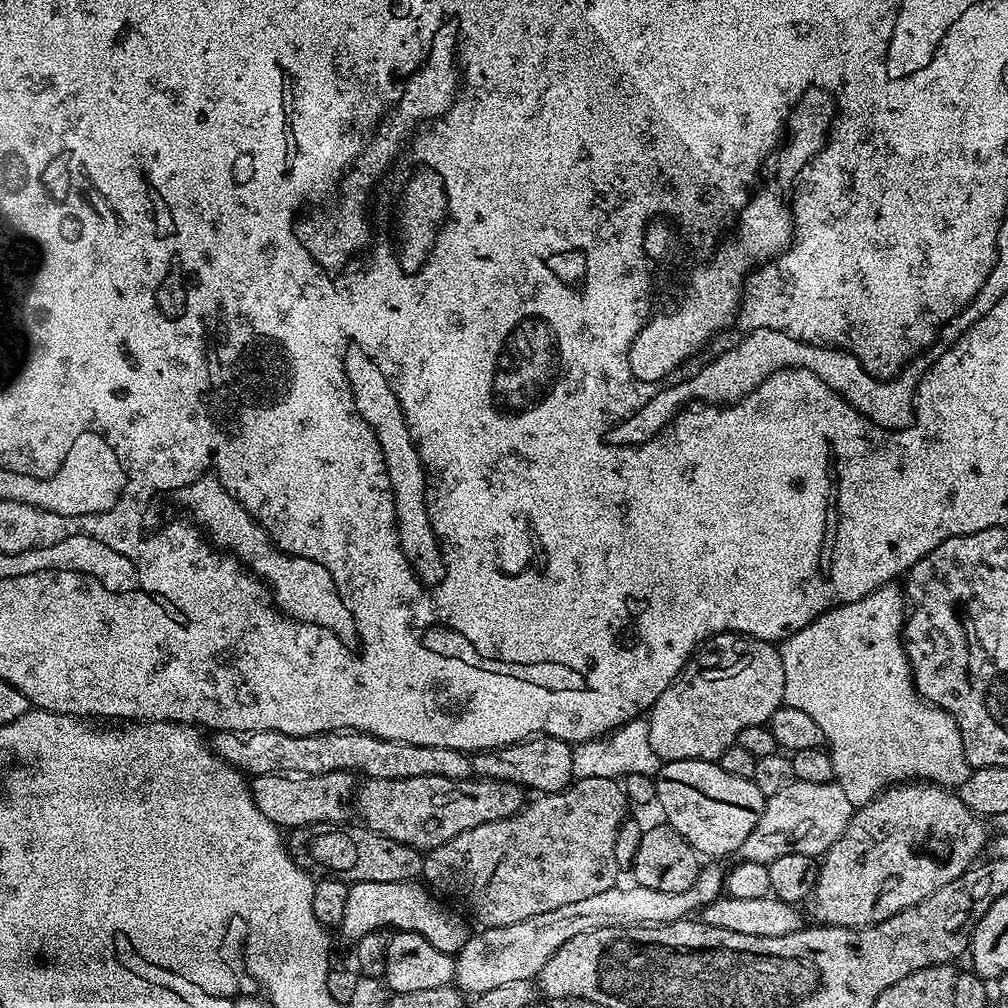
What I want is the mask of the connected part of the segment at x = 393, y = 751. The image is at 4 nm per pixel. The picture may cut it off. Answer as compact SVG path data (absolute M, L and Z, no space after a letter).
M274 730L213 731L210 743L217 756L249 777L279 772L302 776L350 772L370 780L401 780L423 776L467 780L473 775L471 759L458 750L450 750L446 746L414 746L410 742L394 742L365 732L323 732L313 736L291 736Z

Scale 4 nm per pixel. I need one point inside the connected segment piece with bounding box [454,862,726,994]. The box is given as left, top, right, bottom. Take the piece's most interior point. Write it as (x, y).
(494, 957)

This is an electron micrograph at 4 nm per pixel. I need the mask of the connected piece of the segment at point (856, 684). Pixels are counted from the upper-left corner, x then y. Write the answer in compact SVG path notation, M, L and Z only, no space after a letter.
M895 583L883 584L878 590L866 594L866 598L858 598L858 602L839 604L836 608L830 608L823 612L810 626L798 630L789 640L779 645L782 658L782 670L786 674L786 690L784 691L784 704L802 710L808 717L814 718L816 725L822 730L824 744L832 758L834 766L834 782L842 786L846 799L852 803L853 809L861 808L869 804L875 796L889 786L895 786L905 782L927 782L939 784L940 787L949 790L959 789L962 782L966 782L969 774L969 766L962 750L962 734L949 712L943 712L936 705L928 703L912 683L912 668L908 664L908 655L904 653L904 617L906 615L906 597Z

